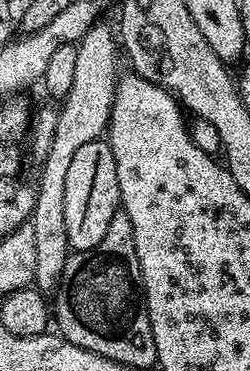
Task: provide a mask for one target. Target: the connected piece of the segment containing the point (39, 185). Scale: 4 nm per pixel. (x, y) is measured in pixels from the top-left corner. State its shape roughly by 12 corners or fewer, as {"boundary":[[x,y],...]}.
{"boundary":[[96,24],[77,43],[72,92],[45,147],[28,225],[37,289],[71,254],[64,176],[107,133],[120,42]]}

